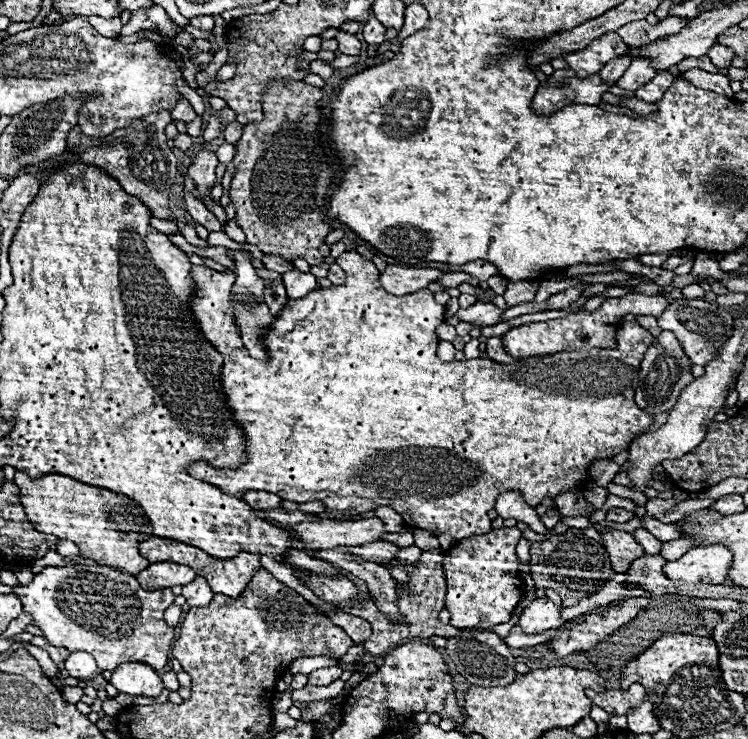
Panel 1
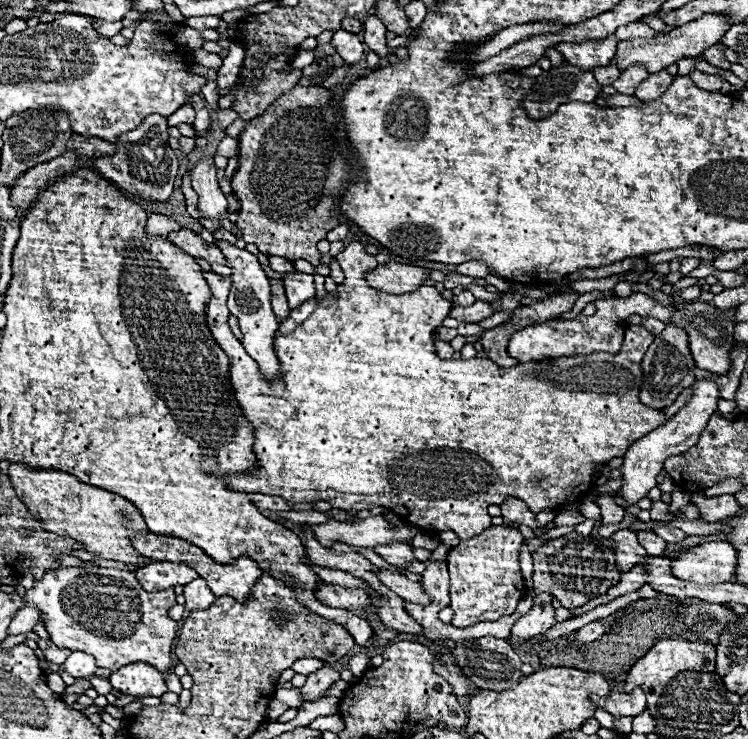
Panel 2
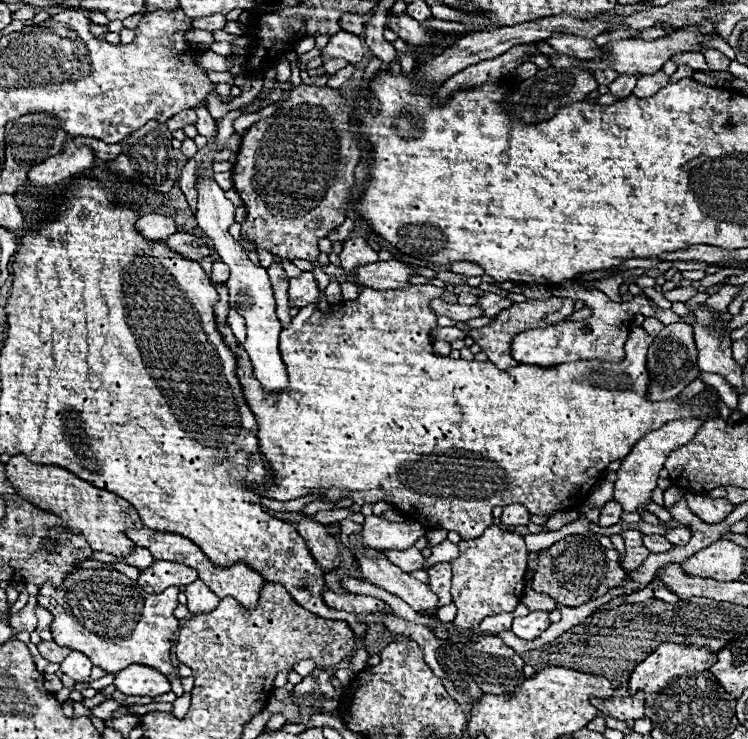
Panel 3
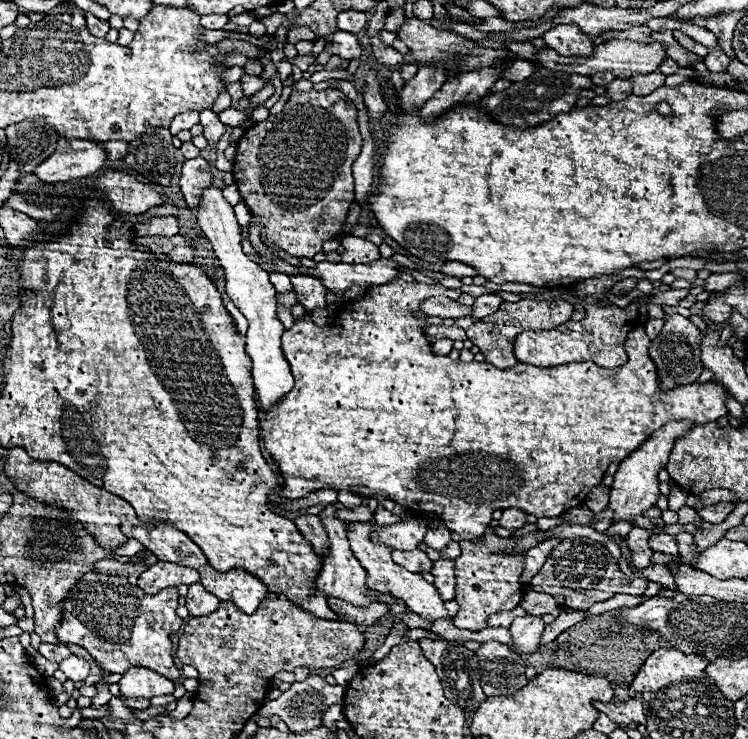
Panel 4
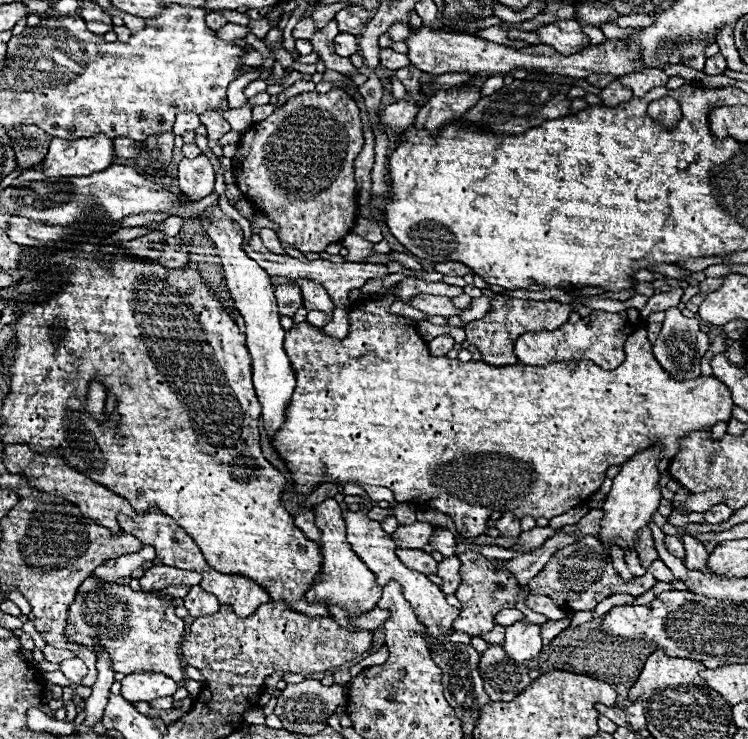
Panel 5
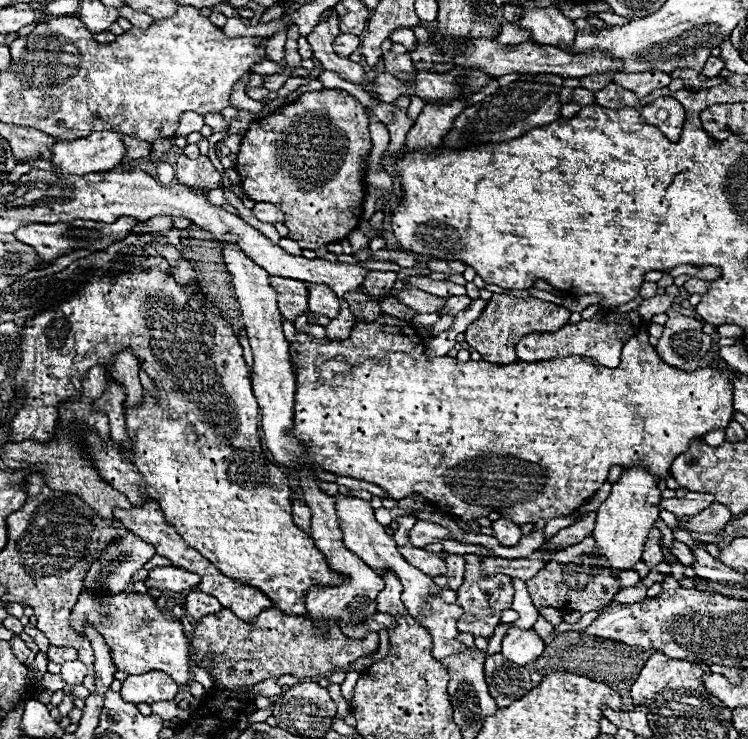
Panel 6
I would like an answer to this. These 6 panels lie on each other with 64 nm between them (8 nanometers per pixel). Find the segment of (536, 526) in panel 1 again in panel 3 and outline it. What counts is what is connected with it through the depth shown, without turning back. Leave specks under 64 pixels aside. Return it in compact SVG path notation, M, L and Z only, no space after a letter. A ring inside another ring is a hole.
M510 504L502 512L502 524L506 526L526 526L530 522L530 512L522 504Z

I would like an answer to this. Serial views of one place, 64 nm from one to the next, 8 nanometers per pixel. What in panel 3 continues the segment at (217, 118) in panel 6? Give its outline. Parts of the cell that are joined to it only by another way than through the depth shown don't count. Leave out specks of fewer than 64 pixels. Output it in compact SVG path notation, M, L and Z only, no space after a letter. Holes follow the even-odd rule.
M198 106L194 108L198 112L198 134L206 136L206 138L212 138L216 134L216 120L210 116L210 112L204 108L204 106Z

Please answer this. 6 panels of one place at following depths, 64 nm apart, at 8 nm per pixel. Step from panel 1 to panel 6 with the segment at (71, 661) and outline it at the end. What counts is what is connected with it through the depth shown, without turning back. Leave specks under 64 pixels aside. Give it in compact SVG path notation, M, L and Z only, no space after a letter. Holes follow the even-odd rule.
M72 660L72 662L62 664L62 672L60 674L66 680L66 684L78 686L78 684L82 684L82 680L86 676L86 666L80 660Z

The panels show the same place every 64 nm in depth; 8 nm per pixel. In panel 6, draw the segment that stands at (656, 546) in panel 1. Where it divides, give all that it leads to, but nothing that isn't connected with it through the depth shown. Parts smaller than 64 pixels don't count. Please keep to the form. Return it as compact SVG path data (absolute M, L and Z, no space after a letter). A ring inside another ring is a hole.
M674 540L672 542L672 554L684 564L684 566L690 566L692 564L692 550L686 546L686 544L682 544L682 542L678 542L678 540Z

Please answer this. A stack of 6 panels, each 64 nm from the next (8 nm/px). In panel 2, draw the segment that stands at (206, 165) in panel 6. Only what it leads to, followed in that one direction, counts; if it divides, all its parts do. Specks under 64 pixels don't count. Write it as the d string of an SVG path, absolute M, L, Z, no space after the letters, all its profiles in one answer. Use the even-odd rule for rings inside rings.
M188 174L182 178L182 190L184 190L184 196L186 196L186 208L188 208L190 216L198 220L200 218L200 212L198 212L198 194L192 190Z

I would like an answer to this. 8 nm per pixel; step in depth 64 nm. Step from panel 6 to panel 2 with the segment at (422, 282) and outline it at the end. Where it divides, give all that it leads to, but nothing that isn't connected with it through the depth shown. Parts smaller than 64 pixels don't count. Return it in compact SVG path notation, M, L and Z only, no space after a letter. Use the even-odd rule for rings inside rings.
M352 242L346 246L344 252L336 256L338 264L342 266L346 274L346 282L338 284L336 294L326 292L324 298L314 298L302 302L298 308L290 310L290 314L280 322L276 340L274 340L274 352L280 362L280 378L276 382L268 382L266 376L262 376L258 364L246 356L246 350L242 342L232 334L232 328L228 326L228 308L226 308L226 298L230 290L230 278L214 274L214 272L202 272L206 282L212 288L212 298L210 304L206 304L206 324L210 324L210 332L214 332L214 340L222 344L222 350L226 356L230 356L230 384L234 384L234 396L246 412L246 420L250 420L254 428L254 454L258 458L258 466L252 474L230 474L226 476L226 486L234 492L262 492L270 496L282 496L284 500L292 502L314 502L320 500L320 494L326 490L334 490L338 494L358 494L356 504L350 504L350 508L344 510L372 510L376 506L384 506L398 516L406 524L418 524L418 528L428 530L432 534L436 532L446 532L452 530L458 534L458 538L466 540L470 536L478 536L486 528L490 528L490 514L488 506L492 504L502 504L508 496L516 496L524 500L534 514L538 514L544 508L558 510L564 506L566 498L582 498L586 492L592 488L592 474L596 466L610 462L612 458L624 456L626 450L630 448L632 442L648 434L650 430L662 426L666 422L664 414L660 410L652 410L648 406L642 406L638 400L640 392L640 382L642 382L642 358L646 352L646 346L652 344L654 334L650 334L646 328L628 324L624 332L624 346L618 354L610 352L592 352L586 356L562 356L554 360L538 360L538 362L520 362L512 368L500 368L488 358L472 358L472 360L440 360L436 356L434 348L434 330L442 324L442 320L448 316L452 308L452 300L444 300L440 292L432 286L420 286L416 292L408 294L386 294L376 288L370 288L366 282L366 272L372 272L378 262L374 256L366 254L360 242Z

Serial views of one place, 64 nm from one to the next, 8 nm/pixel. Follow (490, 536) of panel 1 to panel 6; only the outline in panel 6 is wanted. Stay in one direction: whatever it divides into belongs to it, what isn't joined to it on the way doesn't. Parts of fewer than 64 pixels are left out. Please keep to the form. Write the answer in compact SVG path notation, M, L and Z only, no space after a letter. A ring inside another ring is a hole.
M466 554L466 576L464 584L458 588L458 604L462 606L464 614L458 618L458 632L468 632L472 636L484 636L490 638L494 634L494 628L500 624L500 612L512 606L512 596L514 596L514 586L512 578L506 574L496 574L496 576L486 576L480 570L482 556L476 554Z

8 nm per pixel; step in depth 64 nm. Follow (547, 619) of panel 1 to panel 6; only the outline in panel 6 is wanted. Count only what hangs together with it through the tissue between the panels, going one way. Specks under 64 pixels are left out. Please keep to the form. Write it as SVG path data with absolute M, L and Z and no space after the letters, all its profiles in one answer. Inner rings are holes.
M510 628L502 640L504 658L520 666L534 662L542 654L542 650L544 650L544 642L534 632L534 628L530 630Z

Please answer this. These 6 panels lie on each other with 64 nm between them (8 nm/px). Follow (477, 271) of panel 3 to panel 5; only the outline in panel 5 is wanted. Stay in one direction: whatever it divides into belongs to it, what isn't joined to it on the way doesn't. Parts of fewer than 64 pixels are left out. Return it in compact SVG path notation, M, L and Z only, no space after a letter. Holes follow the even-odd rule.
M458 262L436 264L436 272L444 274L444 276L466 276L466 274L472 274L470 268L466 268L464 264L458 264Z

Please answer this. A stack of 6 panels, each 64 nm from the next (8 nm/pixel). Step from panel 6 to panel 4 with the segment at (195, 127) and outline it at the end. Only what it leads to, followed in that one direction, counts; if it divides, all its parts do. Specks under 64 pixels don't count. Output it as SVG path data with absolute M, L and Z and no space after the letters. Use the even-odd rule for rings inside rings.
M184 112L174 116L174 120L170 122L170 132L178 134L180 130L190 130L194 124L198 124L198 112Z

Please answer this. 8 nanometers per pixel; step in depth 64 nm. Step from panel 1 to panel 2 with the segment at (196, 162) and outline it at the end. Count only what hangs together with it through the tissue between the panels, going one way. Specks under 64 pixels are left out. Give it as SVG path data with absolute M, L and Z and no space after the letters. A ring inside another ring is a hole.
M214 156L200 158L198 164L188 172L192 178L192 188L200 196L200 214L204 216L200 222L210 232L216 232L222 228L220 214L228 214L228 202L218 188L216 180L216 168L214 168Z

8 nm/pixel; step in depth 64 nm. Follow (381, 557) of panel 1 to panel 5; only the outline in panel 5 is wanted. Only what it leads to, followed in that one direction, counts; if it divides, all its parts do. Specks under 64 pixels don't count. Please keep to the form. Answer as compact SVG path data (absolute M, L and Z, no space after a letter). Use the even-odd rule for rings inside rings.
M396 550L398 560L402 560L402 564L406 564L406 568L414 568L416 572L422 574L436 574L436 566L438 562L424 550Z

